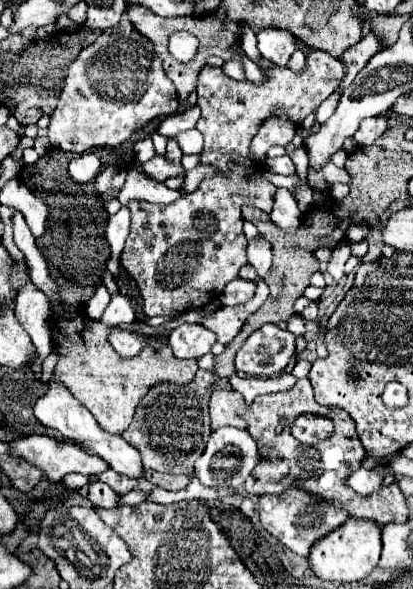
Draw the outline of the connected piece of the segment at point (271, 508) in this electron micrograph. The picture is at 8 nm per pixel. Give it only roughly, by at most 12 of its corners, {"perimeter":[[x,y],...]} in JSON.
{"perimeter":[[308,492],[260,496],[266,532],[308,556],[348,514]]}

